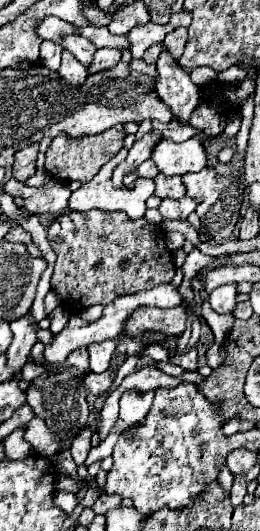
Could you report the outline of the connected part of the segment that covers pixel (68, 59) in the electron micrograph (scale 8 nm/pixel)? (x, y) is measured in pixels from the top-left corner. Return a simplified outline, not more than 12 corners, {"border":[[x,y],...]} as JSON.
{"border":[[68,50],[62,52],[60,74],[78,86],[86,80],[88,68]]}

